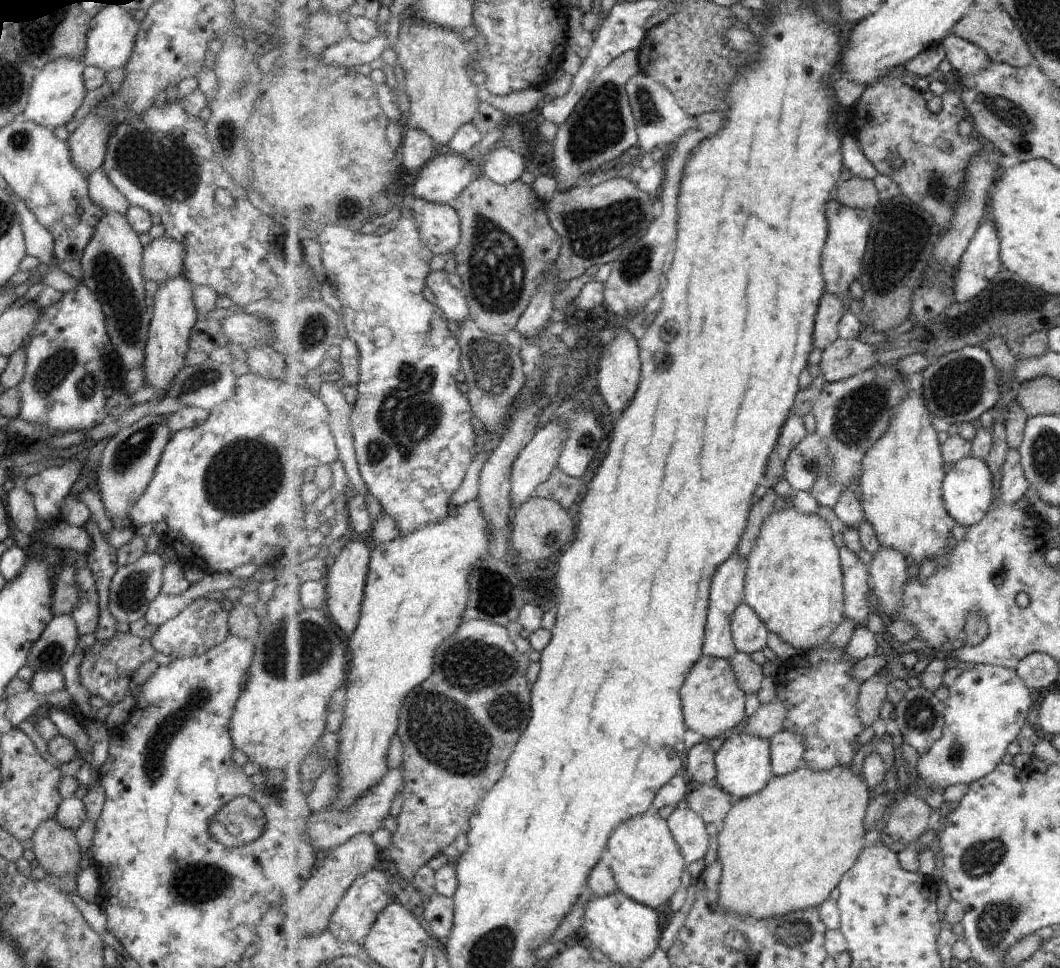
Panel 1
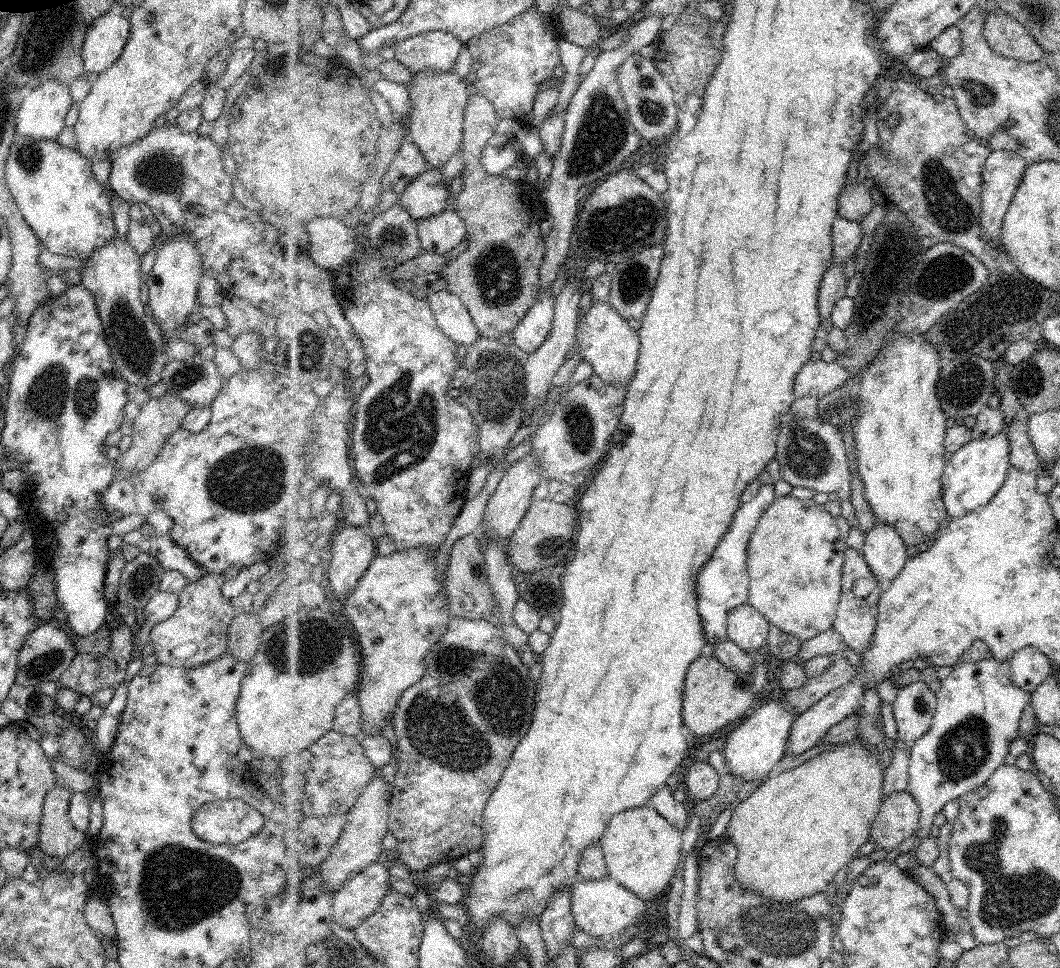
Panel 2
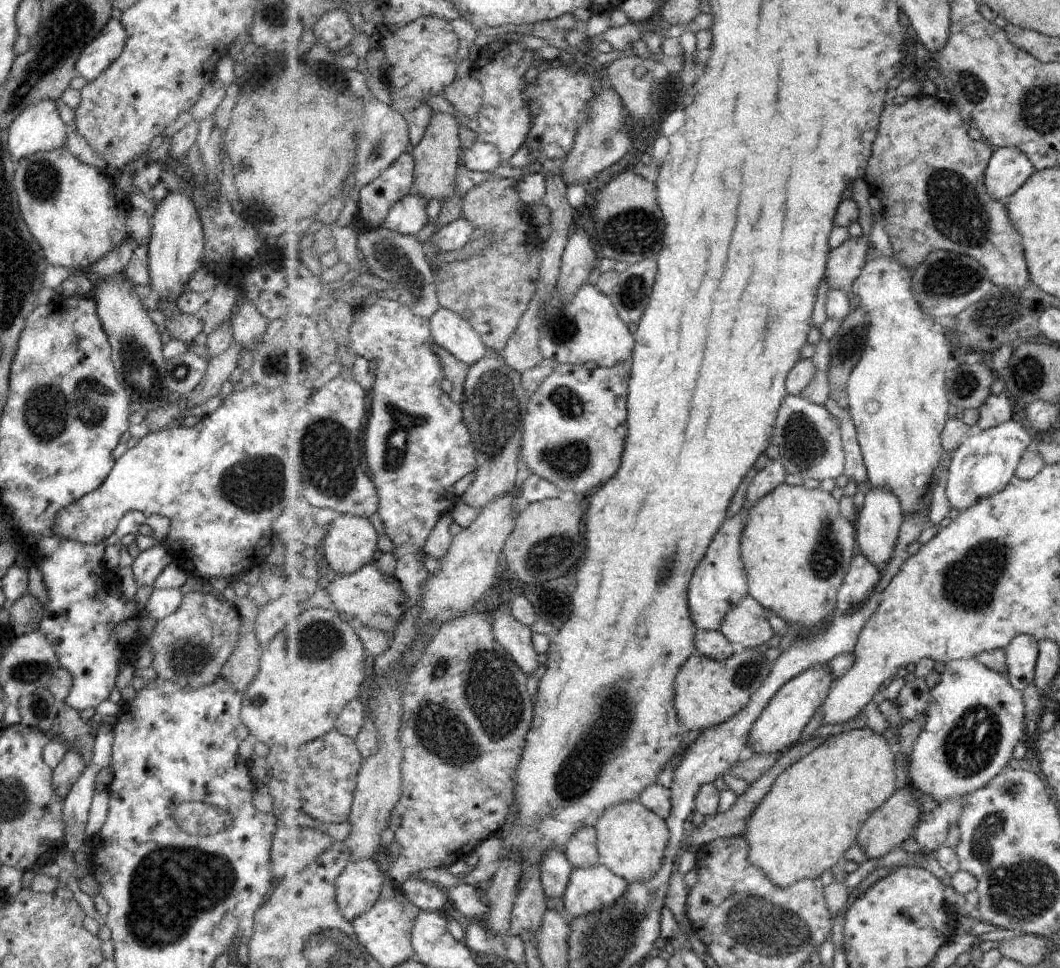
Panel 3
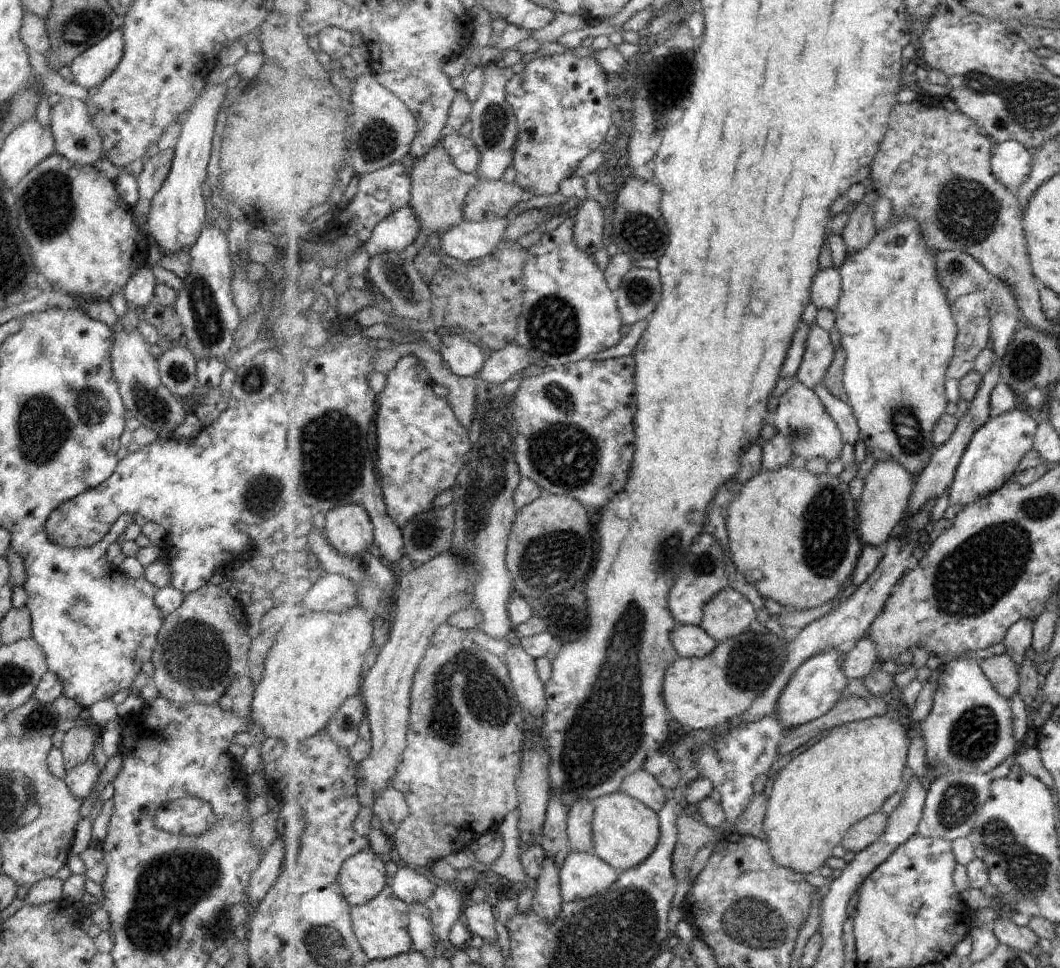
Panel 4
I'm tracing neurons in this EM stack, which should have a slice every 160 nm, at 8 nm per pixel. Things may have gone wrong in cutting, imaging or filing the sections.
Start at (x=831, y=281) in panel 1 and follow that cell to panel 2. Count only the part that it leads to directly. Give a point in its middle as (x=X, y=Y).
(x=848, y=235)

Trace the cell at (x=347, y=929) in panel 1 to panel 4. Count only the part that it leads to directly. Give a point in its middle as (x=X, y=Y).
(x=364, y=877)

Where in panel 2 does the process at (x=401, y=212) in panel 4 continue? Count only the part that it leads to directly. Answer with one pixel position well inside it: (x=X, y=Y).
(x=430, y=196)

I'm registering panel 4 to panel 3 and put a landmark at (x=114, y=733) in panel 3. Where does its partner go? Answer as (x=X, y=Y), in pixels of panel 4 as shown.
(x=114, y=733)

